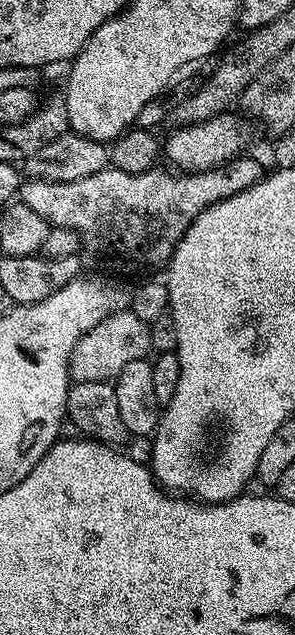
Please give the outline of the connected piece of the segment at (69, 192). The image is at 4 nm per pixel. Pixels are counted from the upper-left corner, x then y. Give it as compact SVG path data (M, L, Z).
M240 155L234 161L228 161L226 165L217 169L204 169L202 171L170 171L171 173L162 173L162 168L156 167L150 169L148 173L126 173L120 169L112 169L110 167L103 169L97 175L89 175L89 179L77 179L69 183L61 183L60 181L37 181L27 179L19 186L17 194L18 200L24 201L31 210L37 211L37 215L41 215L41 219L45 219L48 225L57 228L71 228L80 236L82 244L88 249L91 248L95 253L112 253L115 257L124 257L127 261L136 261L139 265L159 265L166 266L171 260L171 256L175 253L175 248L179 246L179 241L183 238L183 233L191 224L200 217L210 207L216 205L218 201L229 199L233 195L237 195L241 191L245 191L250 185L256 183L264 176L265 169L262 169L257 162L251 158L251 155Z

